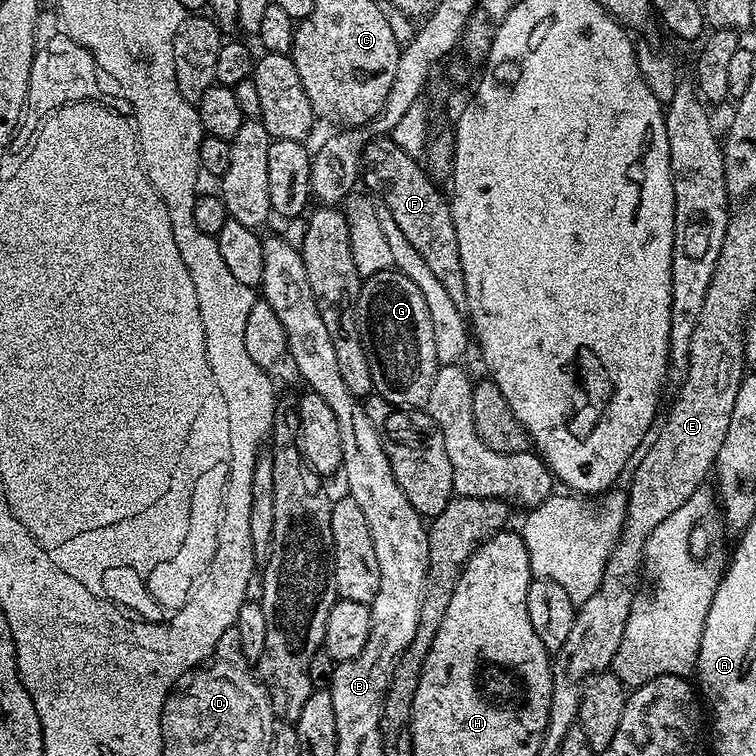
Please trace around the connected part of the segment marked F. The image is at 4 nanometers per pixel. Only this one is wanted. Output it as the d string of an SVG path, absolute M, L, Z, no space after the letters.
M377 135L364 147L362 184L386 210L390 210L395 225L406 234L407 241L418 250L427 268L442 284L450 299L461 310L467 309L466 282L458 254L458 234L454 230L452 206L447 195L436 189L437 181L426 171L417 157L406 154L387 135Z

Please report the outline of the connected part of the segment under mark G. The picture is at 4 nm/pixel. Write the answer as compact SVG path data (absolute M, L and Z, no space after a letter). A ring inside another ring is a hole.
M394 267L364 278L356 300L356 329L366 350L366 362L370 362L375 395L396 410L423 409L438 363L430 313L418 286Z

